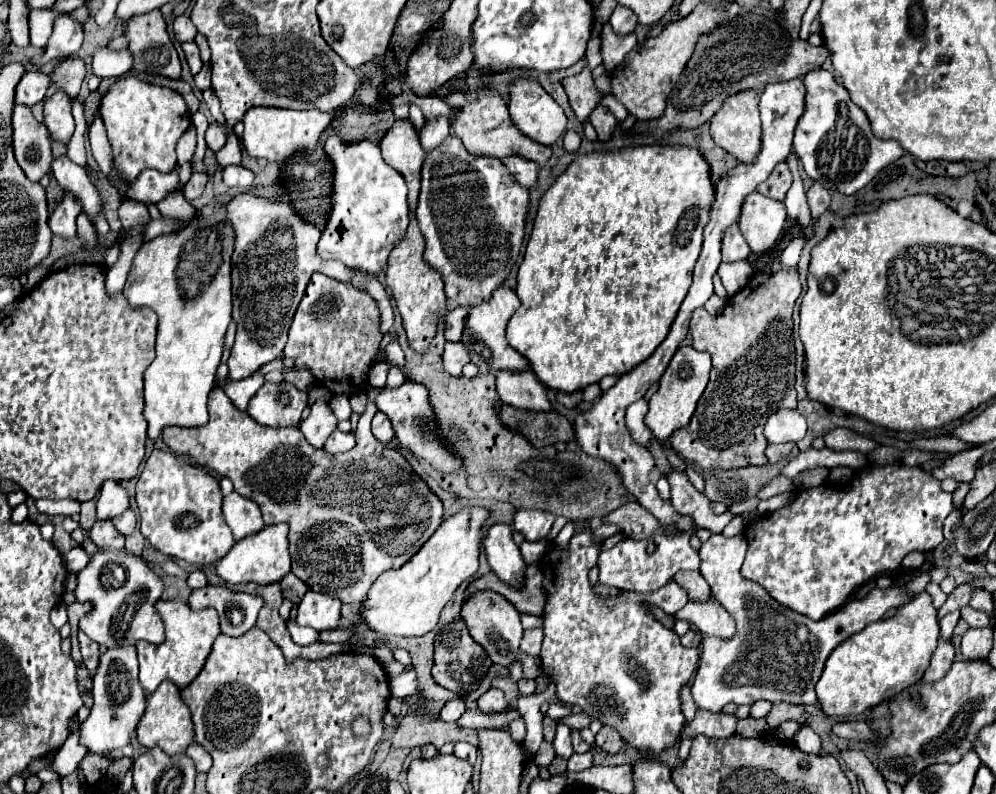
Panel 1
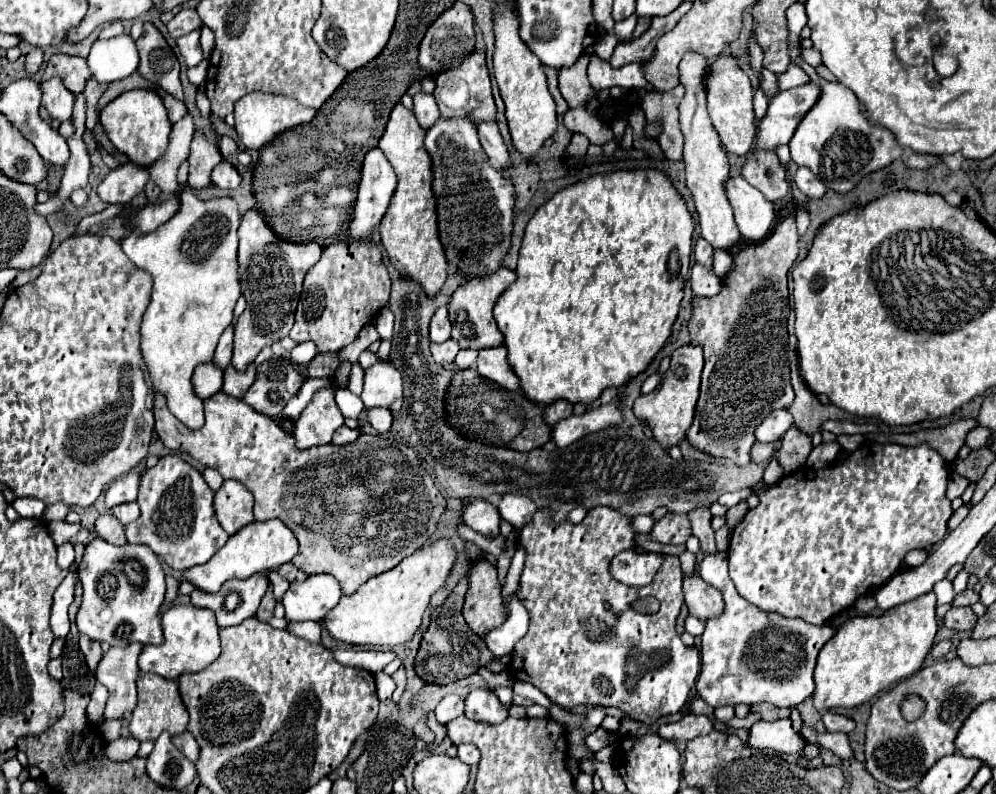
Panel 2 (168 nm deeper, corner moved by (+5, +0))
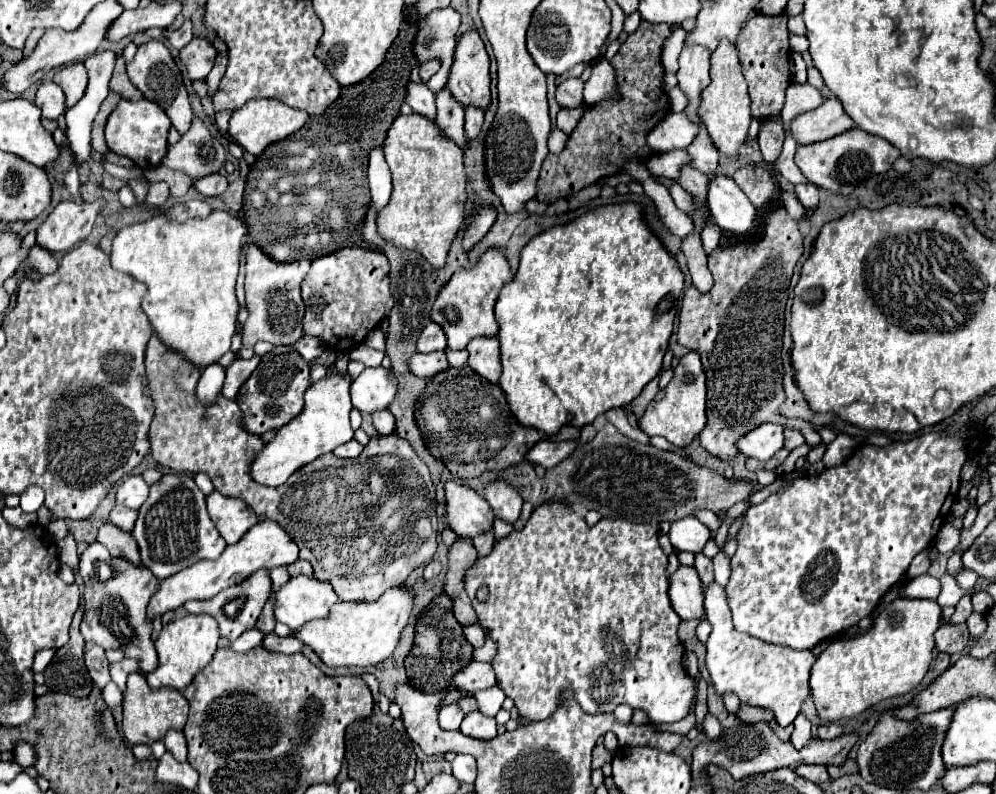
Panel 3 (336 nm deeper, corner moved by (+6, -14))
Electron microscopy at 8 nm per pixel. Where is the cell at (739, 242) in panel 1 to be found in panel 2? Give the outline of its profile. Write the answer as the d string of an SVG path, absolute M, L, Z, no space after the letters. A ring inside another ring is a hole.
M688 52L680 64L680 82L686 86L686 94L680 102L680 124L682 124L682 132L686 140L684 142L686 186L690 188L694 202L696 202L702 238L708 240L714 250L728 252L732 246L738 244L740 232L736 228L732 206L726 196L728 158L726 158L724 148L718 144L718 134L714 132L708 112L706 112L706 86L702 82L702 74L708 68L708 64L710 64L708 58L698 56L694 52Z

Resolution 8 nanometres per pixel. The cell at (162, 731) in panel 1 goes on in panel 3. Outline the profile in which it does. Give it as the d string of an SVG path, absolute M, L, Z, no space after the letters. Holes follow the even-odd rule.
M135 672L127 680L123 692L123 734L131 744L153 744L163 740L167 730L183 730L187 722L187 702L179 690L173 688L149 688L143 674Z

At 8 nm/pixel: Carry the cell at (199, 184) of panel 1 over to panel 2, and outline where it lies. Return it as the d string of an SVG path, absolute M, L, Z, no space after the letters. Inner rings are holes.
M194 134L190 156L188 156L188 162L190 162L188 184L196 190L206 188L210 184L210 172L220 160L222 160L222 156L220 156L218 146L214 142L210 142L206 136Z

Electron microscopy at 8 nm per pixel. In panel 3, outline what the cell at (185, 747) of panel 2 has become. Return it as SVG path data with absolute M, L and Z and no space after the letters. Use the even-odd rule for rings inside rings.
M169 730L167 734L165 734L165 746L167 746L167 750L179 760L179 762L185 762L187 760L187 742L185 742L185 736L183 736L183 732L179 732L179 730Z

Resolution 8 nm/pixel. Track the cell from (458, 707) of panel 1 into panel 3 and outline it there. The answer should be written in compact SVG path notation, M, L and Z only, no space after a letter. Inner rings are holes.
M453 702L453 704L447 704L447 706L441 708L441 712L439 712L438 715L438 721L443 730L459 730L463 716L465 716L465 714L461 712L459 704Z

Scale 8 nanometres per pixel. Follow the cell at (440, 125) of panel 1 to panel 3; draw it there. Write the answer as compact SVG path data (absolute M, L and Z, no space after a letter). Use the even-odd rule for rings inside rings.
M409 82L407 84L407 96L405 102L413 108L415 114L435 118L435 94L421 82Z

